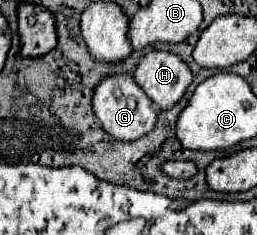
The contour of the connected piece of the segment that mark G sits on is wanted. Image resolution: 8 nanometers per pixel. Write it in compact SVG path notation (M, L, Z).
M113 74L101 78L93 90L93 112L103 124L103 130L117 140L137 140L149 134L157 122L157 108L137 86L133 74Z

